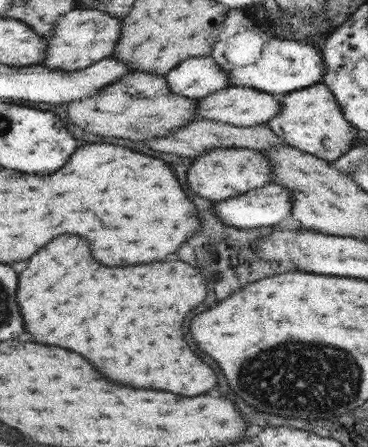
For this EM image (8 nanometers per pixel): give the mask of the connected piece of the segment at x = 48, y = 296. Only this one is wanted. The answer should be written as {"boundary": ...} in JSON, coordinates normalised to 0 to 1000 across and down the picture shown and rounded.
{"boundary":[[[158,528],[152,537],[141,537],[141,546],[130,546],[109,564],[98,564],[98,573],[87,573],[76,582],[76,595],[54,609],[54,653],[43,658],[43,671],[54,671],[54,698],[65,698],[65,734],[92,756],[92,765],[168,774],[168,779],[185,779],[185,783],[201,783],[201,787],[223,792],[255,823],[272,828],[272,837],[288,850],[310,850],[321,859],[359,864],[359,868],[413,868],[413,872],[489,877],[495,886],[538,886],[538,881],[554,881],[554,877],[565,877],[587,864],[587,837],[576,832],[576,823],[565,814],[554,814],[511,779],[511,770],[500,761],[500,743],[495,743],[495,725],[500,725],[505,702],[527,685],[538,685],[554,667],[560,667],[560,631],[554,631],[543,604],[511,595],[505,586],[413,586],[413,591],[380,591],[380,595],[348,595],[348,600],[293,600],[293,595],[272,595],[245,573],[234,537],[223,537],[212,528]]]}

